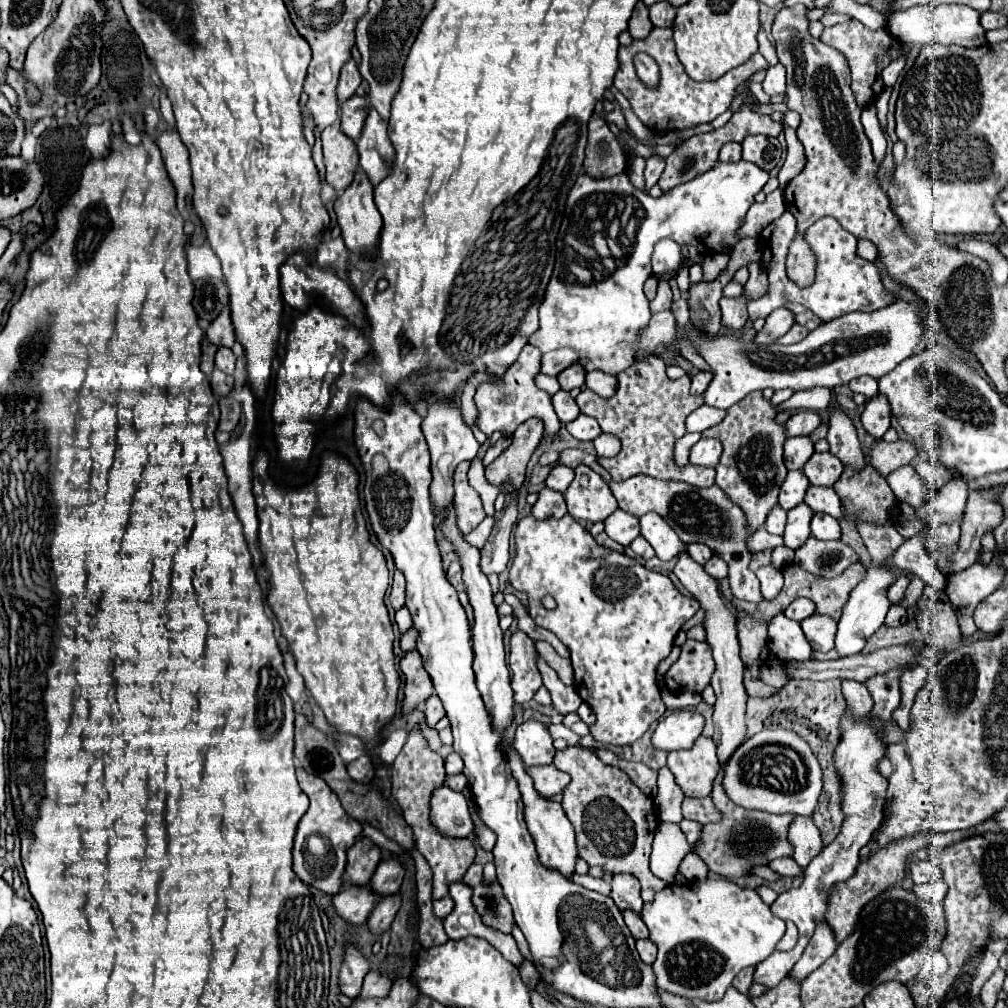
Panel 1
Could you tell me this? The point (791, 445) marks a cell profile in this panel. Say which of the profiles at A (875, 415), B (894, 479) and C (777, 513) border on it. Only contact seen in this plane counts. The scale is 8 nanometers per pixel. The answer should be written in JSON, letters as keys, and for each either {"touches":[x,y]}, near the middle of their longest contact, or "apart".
{"A":"apart","B":"apart","C":"apart"}

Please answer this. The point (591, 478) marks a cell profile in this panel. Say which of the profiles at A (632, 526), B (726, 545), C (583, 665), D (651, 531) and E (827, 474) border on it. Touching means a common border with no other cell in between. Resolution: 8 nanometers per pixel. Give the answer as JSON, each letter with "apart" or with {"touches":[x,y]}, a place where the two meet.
{"A":{"touches":[610,514]},"B":{"touches":[603,479]},"C":{"touches":[573,517]},"D":"apart","E":"apart"}

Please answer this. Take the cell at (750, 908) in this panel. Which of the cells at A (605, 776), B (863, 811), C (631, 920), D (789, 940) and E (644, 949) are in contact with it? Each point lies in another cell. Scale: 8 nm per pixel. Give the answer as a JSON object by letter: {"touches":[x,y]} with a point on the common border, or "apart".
{"A":{"touches":[655,893]},"B":{"touches":[775,915]},"C":{"touches":[645,924]},"D":{"touches":[782,936]},"E":{"touches":[657,948]}}

